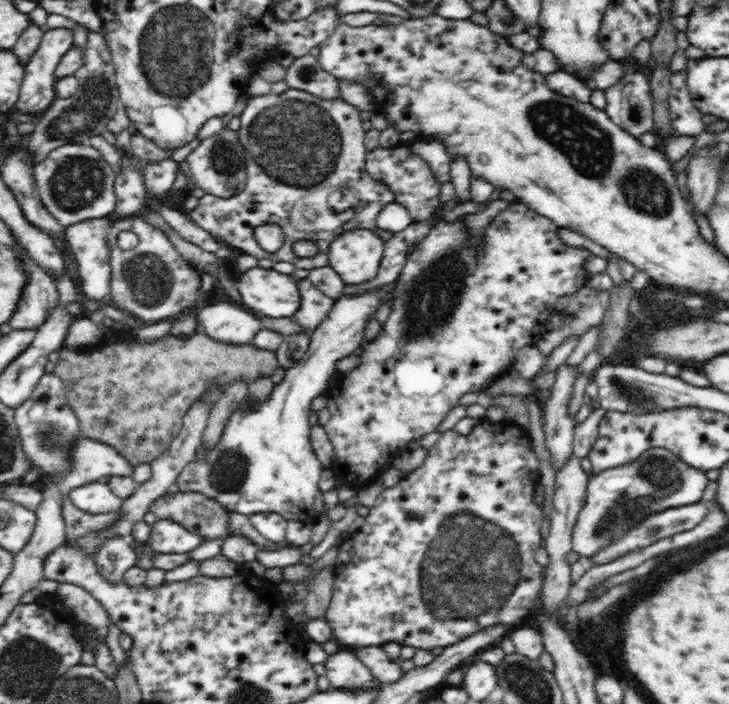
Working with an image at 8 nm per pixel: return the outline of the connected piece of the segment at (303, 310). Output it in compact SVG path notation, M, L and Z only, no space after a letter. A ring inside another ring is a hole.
M293 278L300 293L300 308L296 310L294 319L300 326L313 330L328 316L335 301L314 286L309 278Z

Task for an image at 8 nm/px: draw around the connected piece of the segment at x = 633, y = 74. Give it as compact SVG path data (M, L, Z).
M633 59L620 63L624 69L624 78L618 80L618 84L604 90L606 95L606 114L612 122L625 130L628 134L638 137L646 132L654 132L654 105L650 95L651 84L649 81L651 69L640 66Z

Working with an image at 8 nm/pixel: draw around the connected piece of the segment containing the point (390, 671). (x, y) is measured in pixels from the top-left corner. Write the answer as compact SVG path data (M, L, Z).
M372 646L352 648L351 650L371 670L380 684L391 683L404 674L400 669L399 662L392 662L382 647Z

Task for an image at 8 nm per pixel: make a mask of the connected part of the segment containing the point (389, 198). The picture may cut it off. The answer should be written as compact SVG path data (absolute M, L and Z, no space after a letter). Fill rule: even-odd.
M289 88L282 94L264 94L264 96L251 96L245 94L249 98L243 113L239 116L241 127L237 131L238 139L245 148L245 164L246 164L246 182L242 192L230 198L220 198L211 194L204 194L199 198L198 205L190 211L188 216L204 230L208 231L216 240L222 244L238 250L243 254L250 254L260 260L261 258L269 258L273 262L290 262L295 268L302 270L312 270L314 268L322 268L328 266L328 248L332 244L334 238L338 238L340 234L344 234L346 230L354 230L354 228L367 228L375 232L384 242L390 240L393 233L400 232L408 228L415 220L410 216L410 212L401 204L394 202L396 197L390 191L388 185L372 178L365 167L365 132L362 129L362 121L360 121L360 111L353 105L346 103L342 98L335 100L324 100L318 98L309 92L294 90ZM348 187L360 196L360 200L364 202L364 208L355 214L355 217L348 222L342 224L342 228L337 231L322 231L305 235L300 231L295 231L290 225L288 214L294 203L300 203L300 200L309 192L320 190L322 188ZM260 224L278 224L283 230L285 239L282 248L276 252L268 252L264 250L258 241L254 238L253 232L256 226ZM302 238L313 240L318 248L318 252L310 258L302 258L294 253L292 244Z

